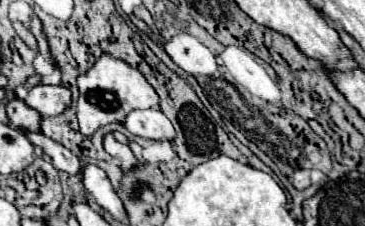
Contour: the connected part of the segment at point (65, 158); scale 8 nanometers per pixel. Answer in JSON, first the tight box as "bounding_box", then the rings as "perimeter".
{"bounding_box":[25,132,79,174],"perimeter":[[[25,132],[25,134],[35,146],[41,146],[43,152],[51,156],[53,166],[57,170],[63,170],[67,174],[77,174],[79,172],[79,158],[71,150],[67,150],[63,144],[47,138],[43,132]]]}

